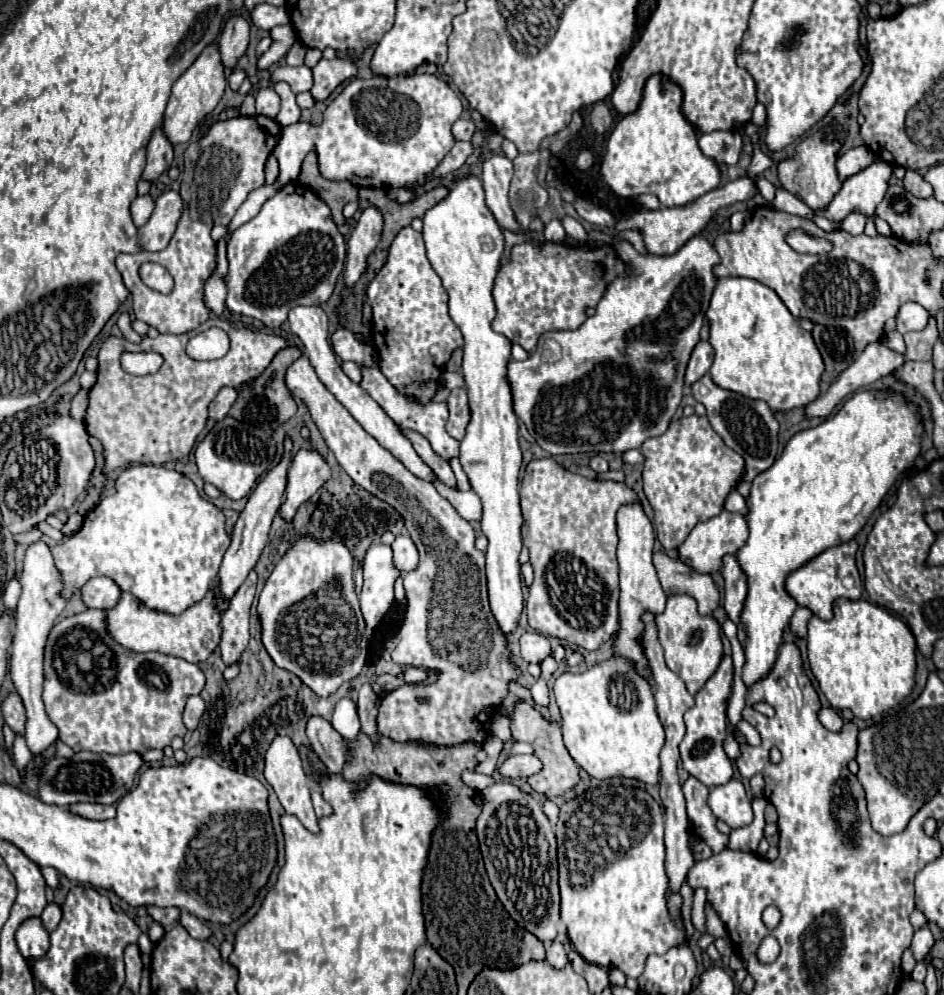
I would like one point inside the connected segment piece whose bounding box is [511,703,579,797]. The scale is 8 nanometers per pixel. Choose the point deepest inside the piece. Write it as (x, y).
(560, 774)

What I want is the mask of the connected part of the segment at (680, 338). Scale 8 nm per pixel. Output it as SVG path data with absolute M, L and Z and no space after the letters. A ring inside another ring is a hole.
M695 235L691 237L679 251L671 253L671 255L643 255L643 253L637 253L633 249L633 245L625 239L619 239L619 241L613 241L613 247L617 251L617 257L621 257L621 261L625 261L627 265L627 273L623 277L617 277L605 291L605 295L601 297L601 301L597 303L597 313L593 317L589 317L579 329L575 331L549 331L549 333L543 333L541 339L539 339L539 347L529 353L529 357L525 361L511 361L509 363L509 383L511 383L511 391L513 391L513 405L515 405L515 413L517 417L527 425L529 433L535 437L537 445L541 449L545 449L547 453L551 455L565 455L565 453L625 453L629 449L639 449L647 439L651 437L659 437L667 431L679 403L681 403L681 397L683 397L683 375L685 375L685 365L689 361L689 355L693 351L693 347L699 343L699 331L701 331L701 325L703 325L703 319L705 319L705 311L709 307L709 299L711 299L711 293L713 293L713 287L715 287L715 275L713 275L713 267L719 263L719 255L715 251L715 247L701 235ZM545 339L555 339L561 347L563 347L563 359L557 361L557 363L543 363L541 361L541 355L543 355L543 345L545 345Z

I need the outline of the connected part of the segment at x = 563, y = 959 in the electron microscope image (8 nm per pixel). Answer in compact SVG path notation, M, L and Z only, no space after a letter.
M553 941L547 947L547 963L553 969L563 969L567 965L567 953L565 953L565 949L563 949L563 945L559 941Z

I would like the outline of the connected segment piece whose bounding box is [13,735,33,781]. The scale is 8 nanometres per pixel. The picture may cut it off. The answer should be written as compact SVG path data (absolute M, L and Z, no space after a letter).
M17 735L17 737L15 737L13 761L15 761L15 767L17 767L19 773L21 773L21 781L25 781L25 769L27 769L27 765L33 761L33 753L29 751L23 735Z

